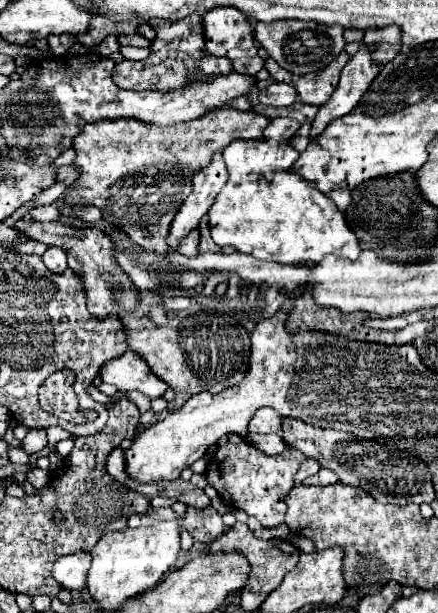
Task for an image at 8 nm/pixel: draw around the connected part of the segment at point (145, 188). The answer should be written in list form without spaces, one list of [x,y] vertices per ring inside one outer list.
[[[227,107],[211,109],[211,113],[203,113],[201,117],[177,123],[171,127],[147,125],[145,121],[133,121],[133,117],[121,117],[111,121],[95,121],[83,127],[83,131],[73,139],[75,147],[75,165],[81,169],[81,177],[67,189],[65,201],[71,205],[95,205],[101,209],[103,219],[123,229],[137,245],[147,251],[165,253],[165,235],[167,229],[179,211],[179,205],[191,193],[191,175],[195,169],[205,169],[211,163],[215,153],[221,153],[229,145],[229,119],[253,117],[247,111],[235,111]]]

